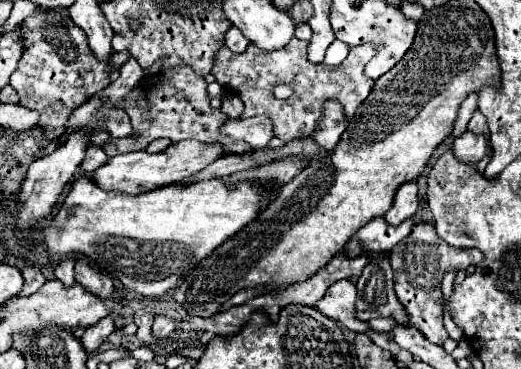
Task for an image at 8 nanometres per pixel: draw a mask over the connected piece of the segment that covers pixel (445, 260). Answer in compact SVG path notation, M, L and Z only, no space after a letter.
M413 231L409 237L405 237L405 241L391 249L389 257L395 273L395 293L409 313L409 325L419 329L431 343L443 345L445 339L449 339L449 333L443 327L443 275L451 269L465 271L467 267L477 265L483 255L477 249L453 249L451 245L445 245L445 241L441 241L435 231Z

